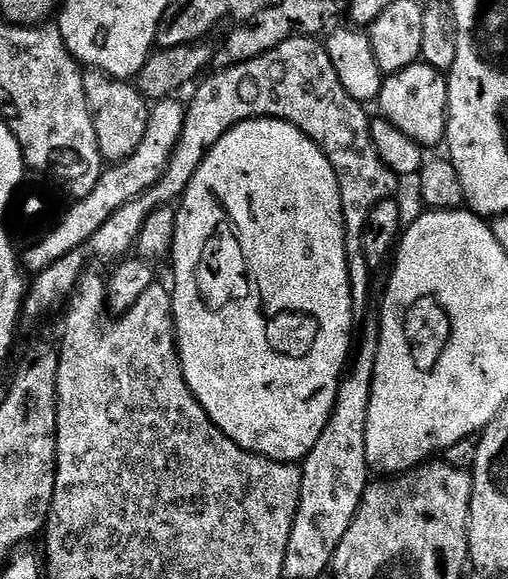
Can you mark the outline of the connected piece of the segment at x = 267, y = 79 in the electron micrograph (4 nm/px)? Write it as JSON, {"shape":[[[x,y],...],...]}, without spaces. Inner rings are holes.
{"shape":[[[293,37],[256,59],[248,59],[248,63],[210,74],[210,78],[207,76],[193,90],[194,98],[186,105],[184,129],[180,131],[180,139],[164,175],[147,193],[124,203],[124,207],[115,211],[108,223],[104,223],[104,227],[92,235],[88,243],[91,255],[103,257],[109,263],[127,256],[135,248],[144,227],[144,219],[148,219],[152,211],[165,205],[173,206],[181,198],[188,183],[192,183],[192,175],[200,171],[200,163],[204,163],[210,148],[228,130],[241,121],[272,117],[275,121],[287,121],[289,125],[295,125],[305,137],[312,139],[328,163],[332,163],[332,171],[336,171],[346,228],[346,258],[352,303],[355,314],[365,314],[366,300],[370,297],[372,270],[368,263],[364,263],[362,232],[372,207],[381,201],[391,200],[400,185],[400,178],[387,167],[384,159],[380,159],[380,155],[376,155],[370,134],[371,114],[366,113],[367,106],[344,89],[325,44],[312,37]]]}

